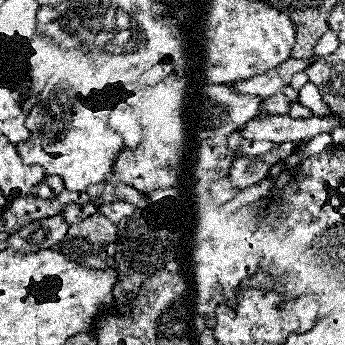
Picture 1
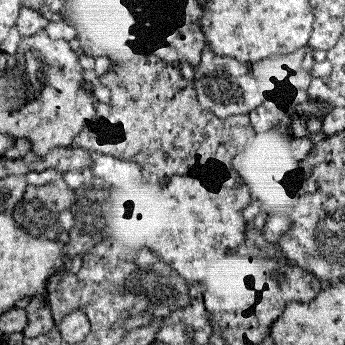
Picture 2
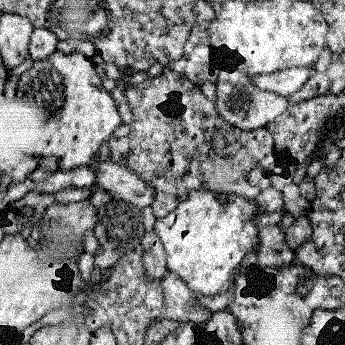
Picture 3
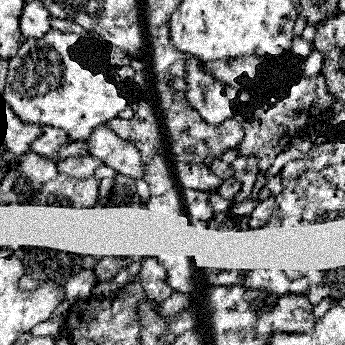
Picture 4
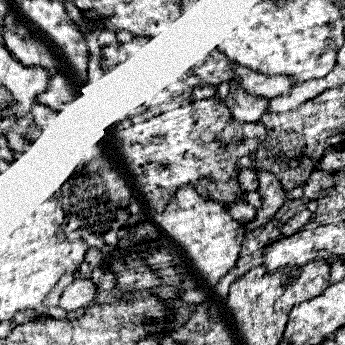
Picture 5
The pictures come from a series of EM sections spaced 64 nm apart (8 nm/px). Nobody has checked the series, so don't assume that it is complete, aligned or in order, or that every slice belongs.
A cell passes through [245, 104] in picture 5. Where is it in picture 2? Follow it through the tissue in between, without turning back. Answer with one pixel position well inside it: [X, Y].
[227, 88]

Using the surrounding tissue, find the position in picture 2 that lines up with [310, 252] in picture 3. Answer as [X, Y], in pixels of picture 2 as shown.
[287, 243]

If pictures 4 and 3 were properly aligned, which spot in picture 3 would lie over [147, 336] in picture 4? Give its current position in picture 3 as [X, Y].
[144, 323]

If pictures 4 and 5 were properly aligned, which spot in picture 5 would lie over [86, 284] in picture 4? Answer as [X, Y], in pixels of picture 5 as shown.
[115, 236]

